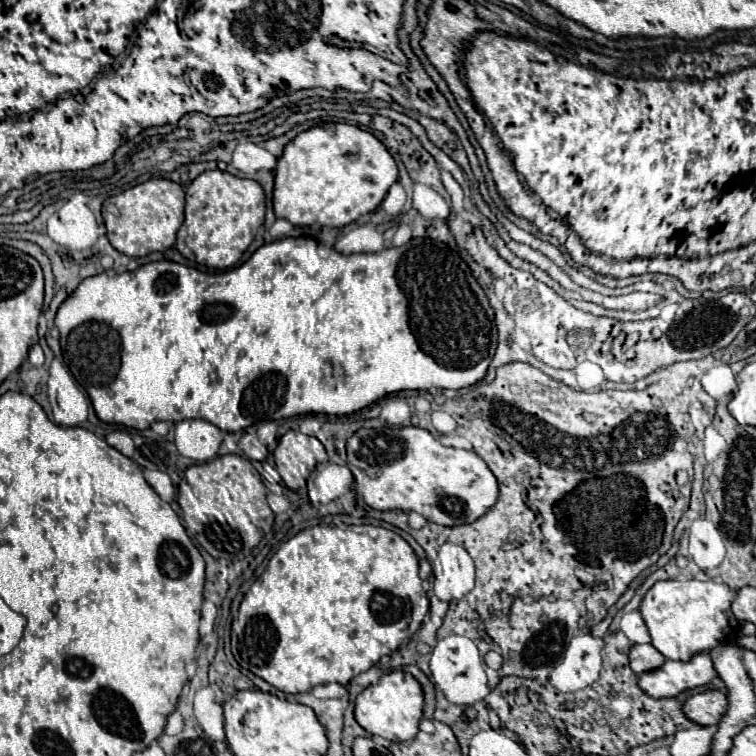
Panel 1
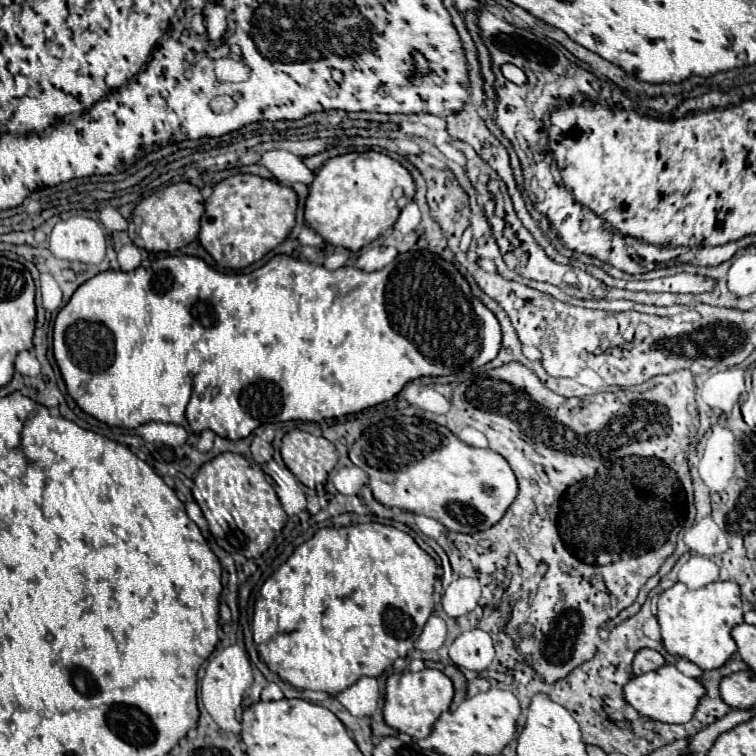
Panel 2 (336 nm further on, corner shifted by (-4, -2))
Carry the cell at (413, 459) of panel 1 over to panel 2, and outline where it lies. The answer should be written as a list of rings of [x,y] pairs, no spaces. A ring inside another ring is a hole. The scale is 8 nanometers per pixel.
[[[409,416],[387,418],[371,426],[353,444],[353,448],[349,450],[349,458],[355,466],[367,472],[369,486],[373,490],[375,500],[379,500],[385,506],[395,506],[413,514],[425,514],[429,518],[435,518],[447,530],[453,530],[453,532],[473,534],[473,532],[491,528],[495,522],[501,520],[501,516],[505,514],[505,510],[511,506],[511,502],[517,496],[517,478],[501,454],[493,450],[471,448],[463,444],[461,440],[457,440],[447,428],[427,422],[427,420],[423,420],[421,424],[421,418],[415,418],[415,416],[413,418]]]

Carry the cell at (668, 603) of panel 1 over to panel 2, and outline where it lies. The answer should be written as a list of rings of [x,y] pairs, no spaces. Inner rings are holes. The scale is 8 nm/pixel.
[[[677,582],[659,596],[657,620],[669,654],[689,660],[701,670],[721,668],[737,650],[731,638],[731,628],[743,622],[739,586],[735,582],[713,582],[699,590],[691,590]]]

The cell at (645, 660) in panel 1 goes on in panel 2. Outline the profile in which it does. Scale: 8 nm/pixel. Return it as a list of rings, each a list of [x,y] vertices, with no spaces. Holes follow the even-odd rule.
[[[643,648],[637,652],[635,660],[633,660],[633,674],[639,676],[639,674],[645,674],[645,672],[651,672],[659,666],[663,666],[665,660],[663,656],[657,652],[657,650],[651,650],[651,648]]]

